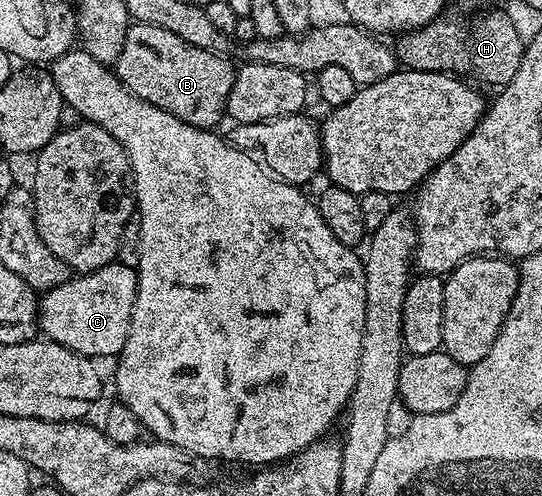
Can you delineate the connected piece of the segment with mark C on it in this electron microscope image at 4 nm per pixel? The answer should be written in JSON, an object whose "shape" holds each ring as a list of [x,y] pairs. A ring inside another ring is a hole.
{"shape":[[[114,261],[94,271],[78,274],[40,296],[40,334],[48,342],[63,345],[82,357],[116,357],[121,354],[129,336],[136,296],[136,270],[122,263]]]}

